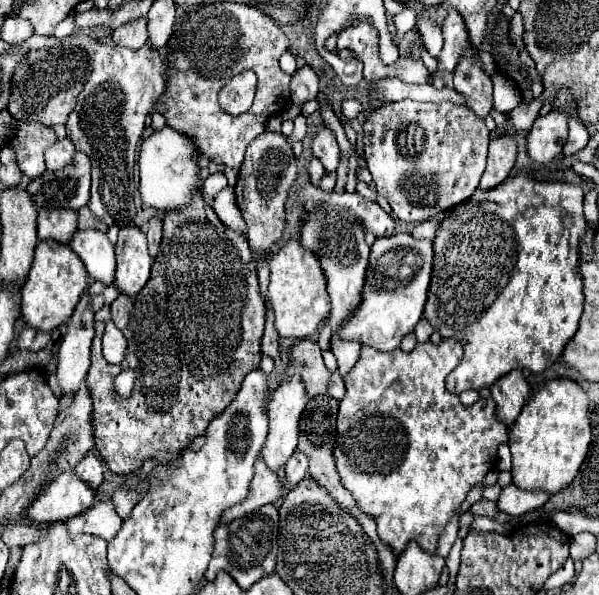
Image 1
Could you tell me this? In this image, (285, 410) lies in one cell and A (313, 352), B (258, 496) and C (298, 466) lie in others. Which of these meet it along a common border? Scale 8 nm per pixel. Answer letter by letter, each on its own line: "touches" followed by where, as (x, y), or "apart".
A: touches (303, 383)
B: touches (267, 464)
C: touches (289, 456)

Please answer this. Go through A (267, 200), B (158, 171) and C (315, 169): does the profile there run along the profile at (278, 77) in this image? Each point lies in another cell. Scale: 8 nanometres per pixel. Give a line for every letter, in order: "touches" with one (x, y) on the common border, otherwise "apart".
A: touches (247, 146)
B: touches (185, 135)
C: apart

